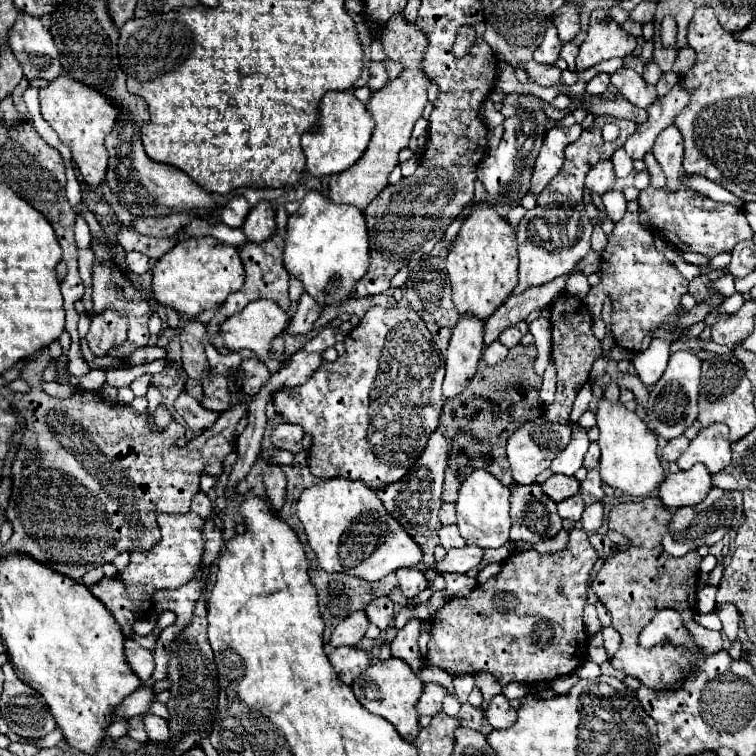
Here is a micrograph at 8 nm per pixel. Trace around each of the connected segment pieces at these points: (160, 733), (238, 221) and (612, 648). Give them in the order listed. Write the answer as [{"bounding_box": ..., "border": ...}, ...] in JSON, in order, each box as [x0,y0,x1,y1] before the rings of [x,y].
[{"bounding_box":[144,713,168,741],"border":[[[146,713],[144,725],[146,725],[146,733],[152,741],[166,741],[168,739],[168,723],[162,717]]]},{"bounding_box":[220,195,252,227],"border":[[[238,195],[238,197],[232,197],[228,205],[220,211],[220,219],[230,227],[242,227],[250,209],[252,205],[242,195]]]},{"bounding_box":[602,627,620,661],"border":[[[604,627],[602,635],[604,635],[604,649],[608,653],[608,661],[612,661],[618,647],[620,647],[620,635],[618,635],[618,631],[614,627]]]}]

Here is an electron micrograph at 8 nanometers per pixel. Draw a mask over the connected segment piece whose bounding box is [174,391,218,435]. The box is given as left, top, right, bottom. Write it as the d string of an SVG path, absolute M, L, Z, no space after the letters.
M182 391L180 396L174 403L174 409L178 411L186 422L188 429L192 429L196 435L200 435L202 431L206 431L208 427L212 427L218 419L218 413L214 411L206 411L196 399L192 399L186 391Z

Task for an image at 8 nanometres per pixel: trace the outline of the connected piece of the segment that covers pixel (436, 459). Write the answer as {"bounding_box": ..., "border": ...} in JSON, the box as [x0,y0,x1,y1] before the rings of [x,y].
{"bounding_box":[376,425,448,567],"border":[[[440,425],[430,435],[424,453],[416,459],[414,467],[408,471],[408,475],[404,475],[404,479],[376,491],[380,495],[380,501],[384,503],[386,511],[390,515],[396,515],[396,521],[402,523],[402,527],[406,527],[408,535],[412,535],[412,539],[416,539],[416,543],[420,543],[420,549],[424,551],[422,561],[426,567],[430,567],[434,563],[434,549],[436,549],[436,545],[440,545],[438,527],[442,523],[438,519],[438,511],[440,511],[440,503],[442,503],[444,467],[448,463],[448,443],[446,443],[442,431],[444,429]]]}

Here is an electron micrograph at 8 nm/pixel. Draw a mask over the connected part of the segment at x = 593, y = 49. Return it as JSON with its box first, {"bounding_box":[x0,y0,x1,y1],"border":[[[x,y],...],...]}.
{"bounding_box":[576,9,636,73],"border":[[[596,9],[590,15],[590,25],[584,43],[576,57],[576,71],[582,73],[596,63],[612,57],[626,57],[634,51],[636,39],[628,35],[604,9]]]}

